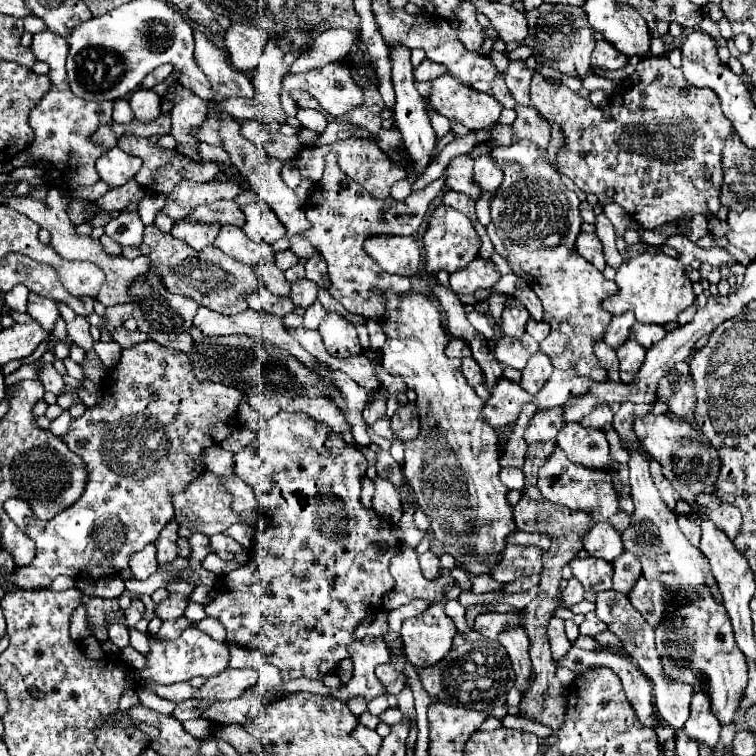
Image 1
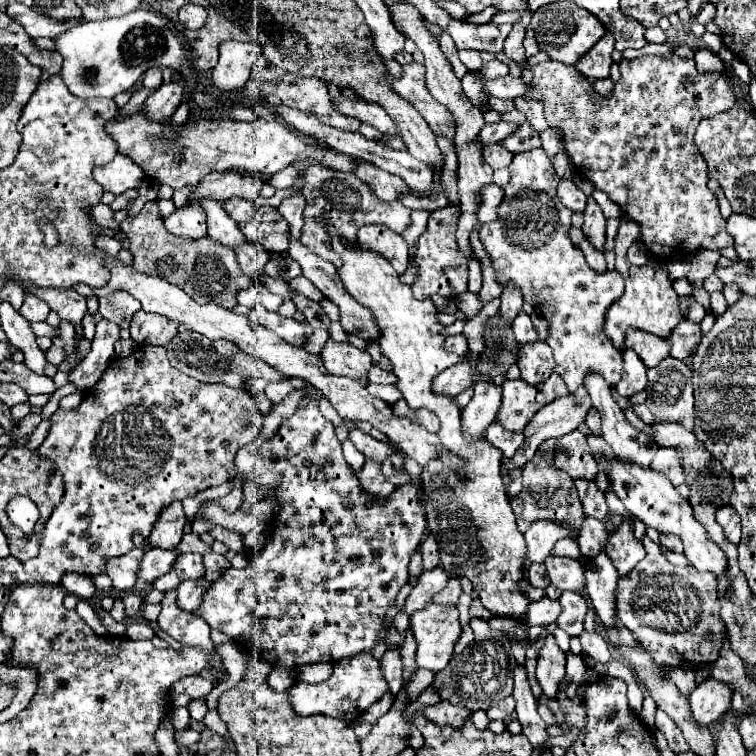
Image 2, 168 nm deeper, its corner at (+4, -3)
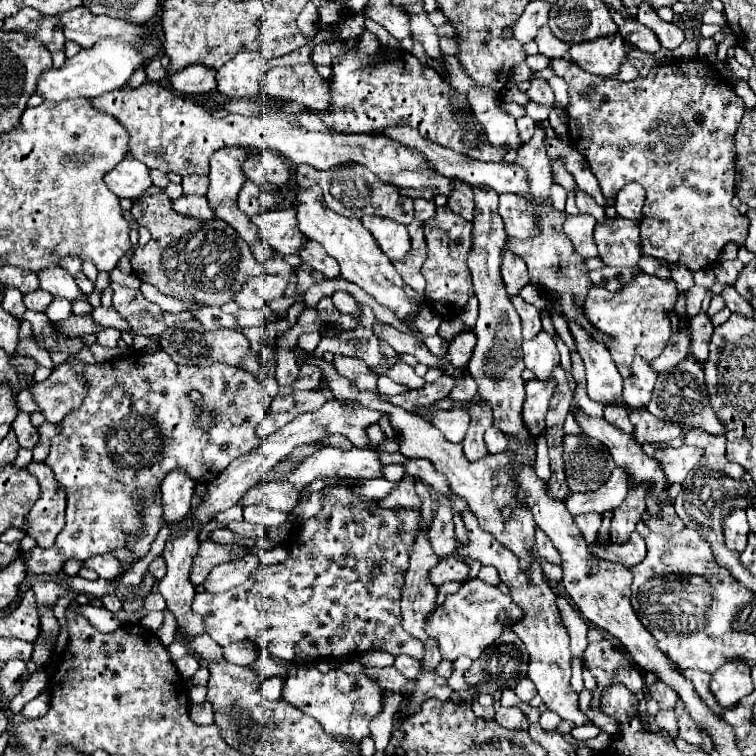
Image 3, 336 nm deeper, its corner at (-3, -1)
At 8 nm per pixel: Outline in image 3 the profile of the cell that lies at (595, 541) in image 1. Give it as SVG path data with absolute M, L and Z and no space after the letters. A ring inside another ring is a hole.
M582 513L582 515L576 515L574 517L574 523L578 525L578 529L582 531L584 539L588 541L588 545L592 545L596 541L596 533L600 529L600 523L602 523L602 515L598 513Z

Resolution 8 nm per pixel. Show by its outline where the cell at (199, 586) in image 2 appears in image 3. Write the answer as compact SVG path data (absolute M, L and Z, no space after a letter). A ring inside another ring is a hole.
M248 553L246 559L240 559L240 561L232 561L232 563L224 563L216 569L212 569L208 581L204 583L204 589L208 593L222 593L222 591L228 591L240 583L244 583L258 567L260 559L258 555L254 553Z

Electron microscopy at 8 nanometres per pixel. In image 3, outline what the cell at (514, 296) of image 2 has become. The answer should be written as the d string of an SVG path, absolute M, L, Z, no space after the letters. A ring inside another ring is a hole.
M504 245L502 247L502 265L500 267L502 267L502 279L504 279L508 295L510 297L518 295L520 289L530 281L524 261Z

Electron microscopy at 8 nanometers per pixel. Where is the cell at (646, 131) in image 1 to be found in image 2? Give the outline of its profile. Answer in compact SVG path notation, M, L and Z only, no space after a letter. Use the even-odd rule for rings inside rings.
M643 55L643 57L637 57L637 59L623 59L619 63L619 69L621 69L621 79L619 83L615 85L613 93L607 95L607 97L601 97L593 91L593 85L589 79L585 79L581 73L577 73L575 67L565 67L563 63L559 61L545 61L545 63L539 63L535 67L527 67L531 71L531 81L529 81L529 91L525 93L525 99L527 101L541 101L543 107L545 107L545 119L549 123L549 127L553 129L559 129L563 133L563 141L565 141L565 149L573 161L573 165L577 167L577 171L581 175L585 175L593 185L595 189L599 191L605 191L611 201L615 201L623 213L627 217L631 217L633 221L637 221L641 225L641 235L639 239L647 245L647 249L661 257L661 255L689 255L693 251L699 251L699 249L711 249L711 251L717 251L721 247L727 247L727 245L733 245L733 237L725 231L725 219L719 215L719 207L717 207L717 199L715 199L715 193L709 191L707 187L707 181L709 181L709 175L707 175L707 167L705 167L705 159L701 157L701 153L697 151L697 145L693 143L693 137L695 137L695 131L697 131L697 125L701 123L701 119L709 117L709 115L715 115L719 111L725 111L729 107L733 107L733 93L727 85L727 81L723 79L721 73L699 73L695 69L695 61L693 59L679 59L679 57L673 57L673 55Z

